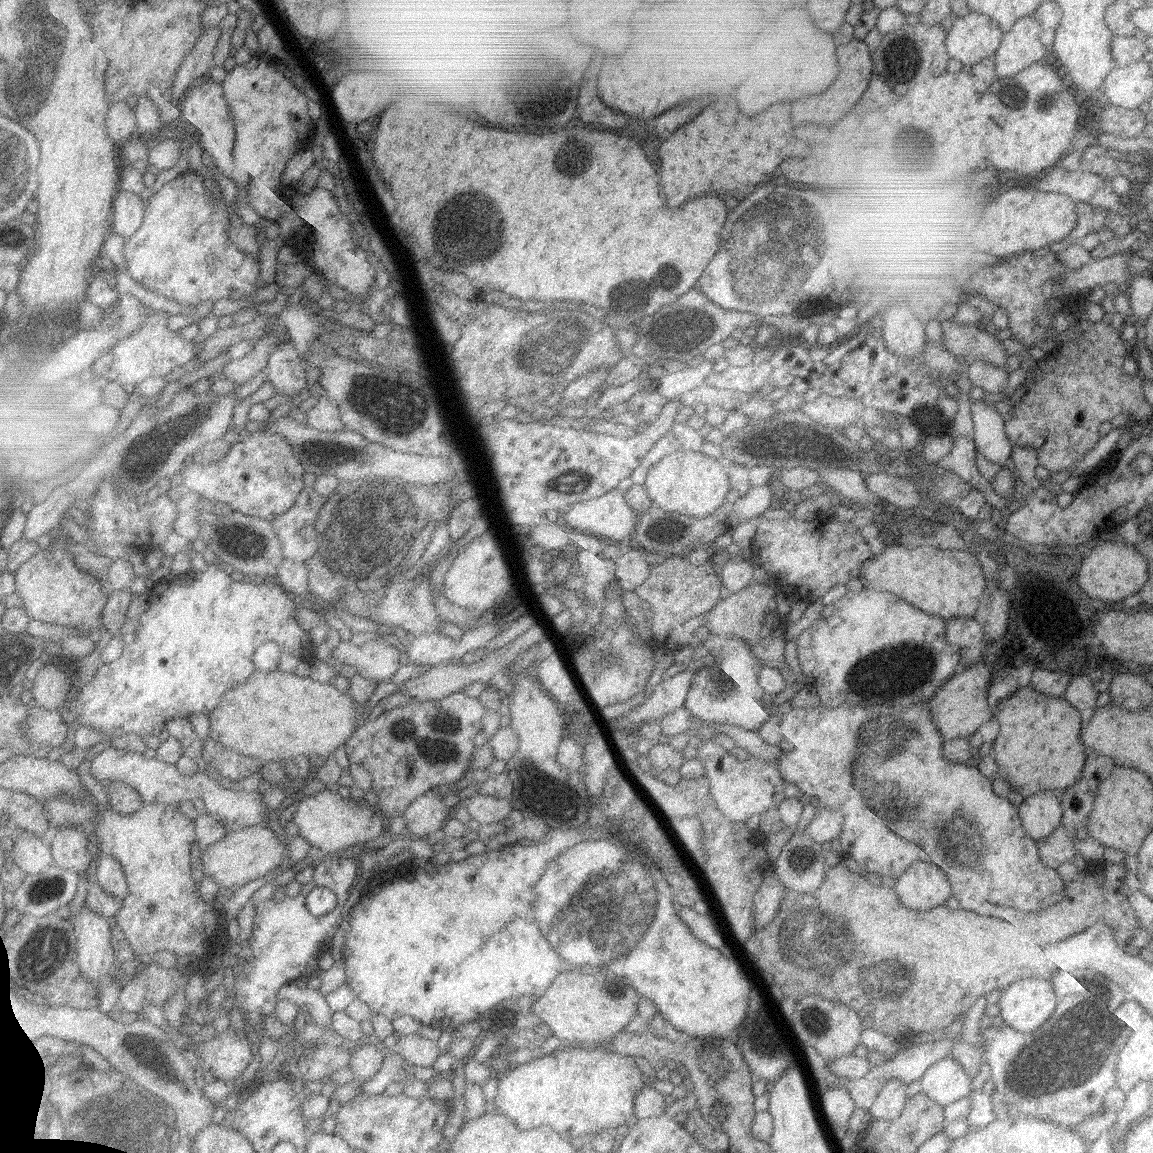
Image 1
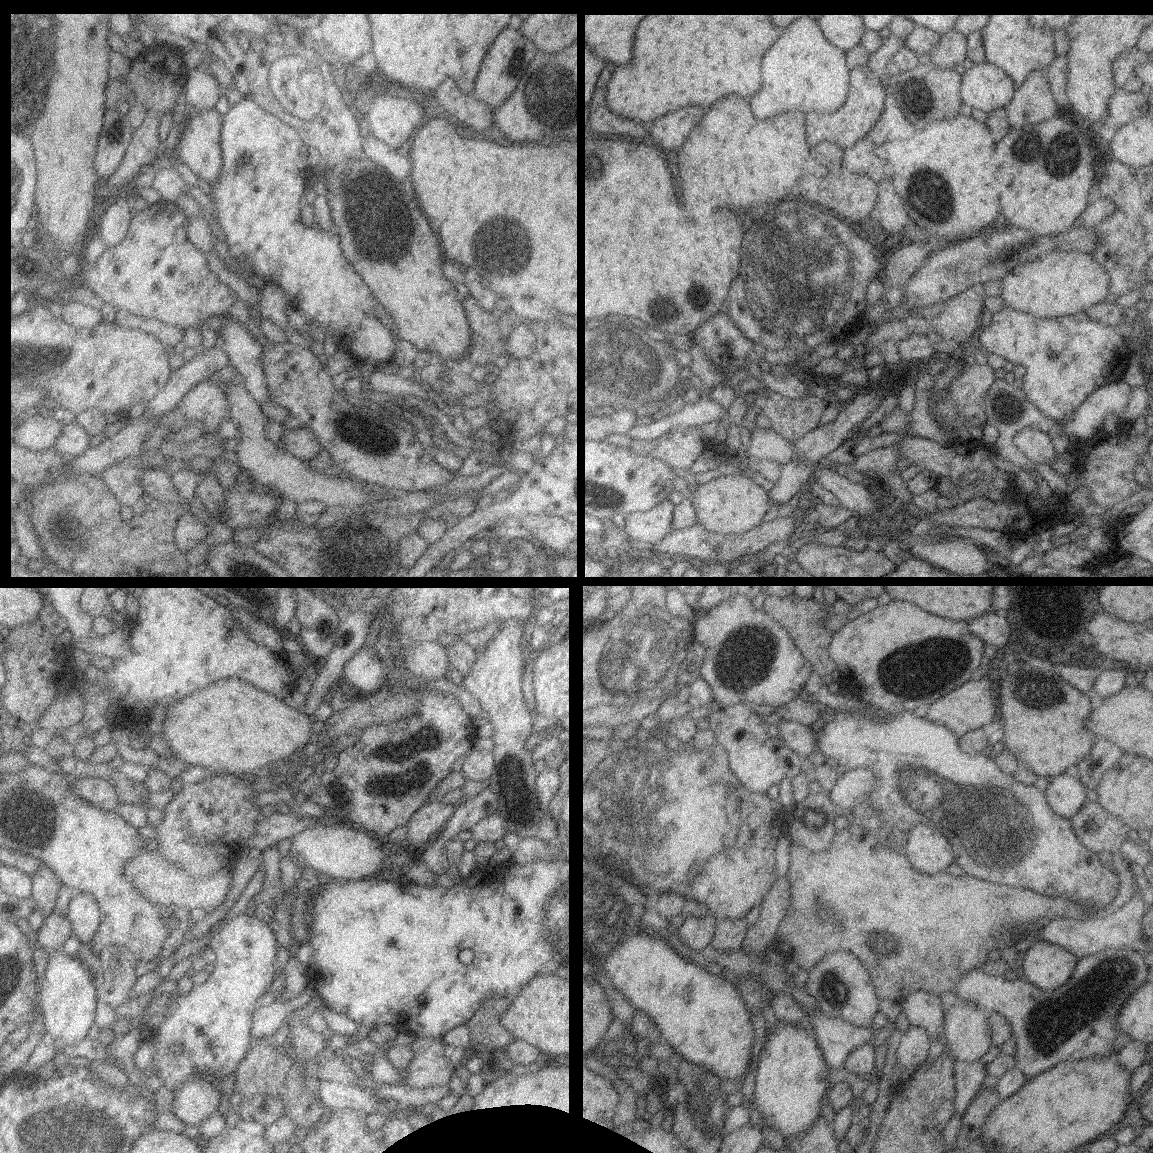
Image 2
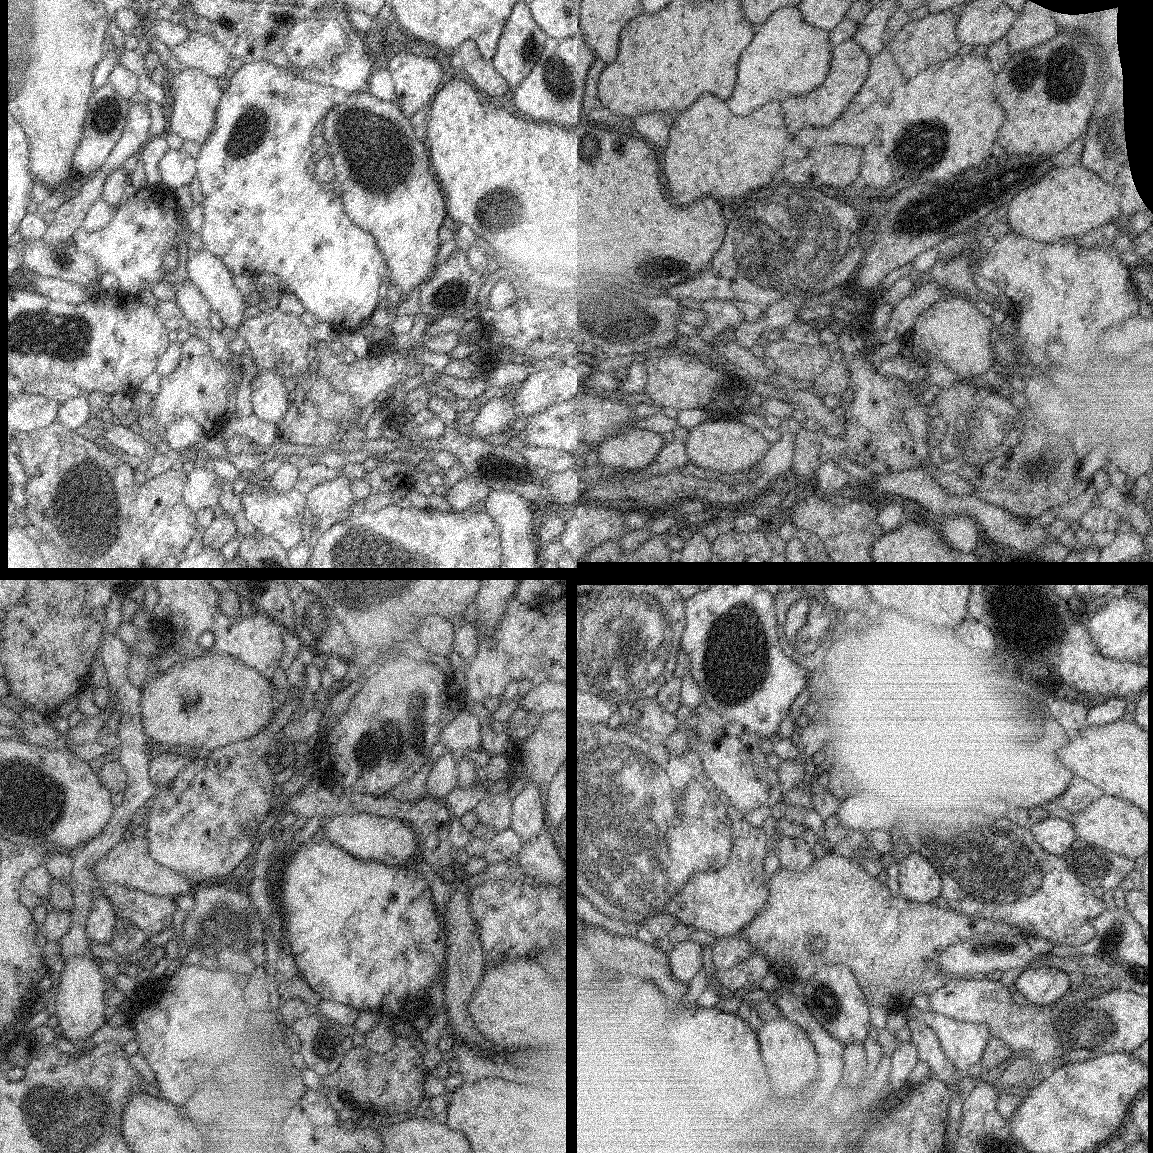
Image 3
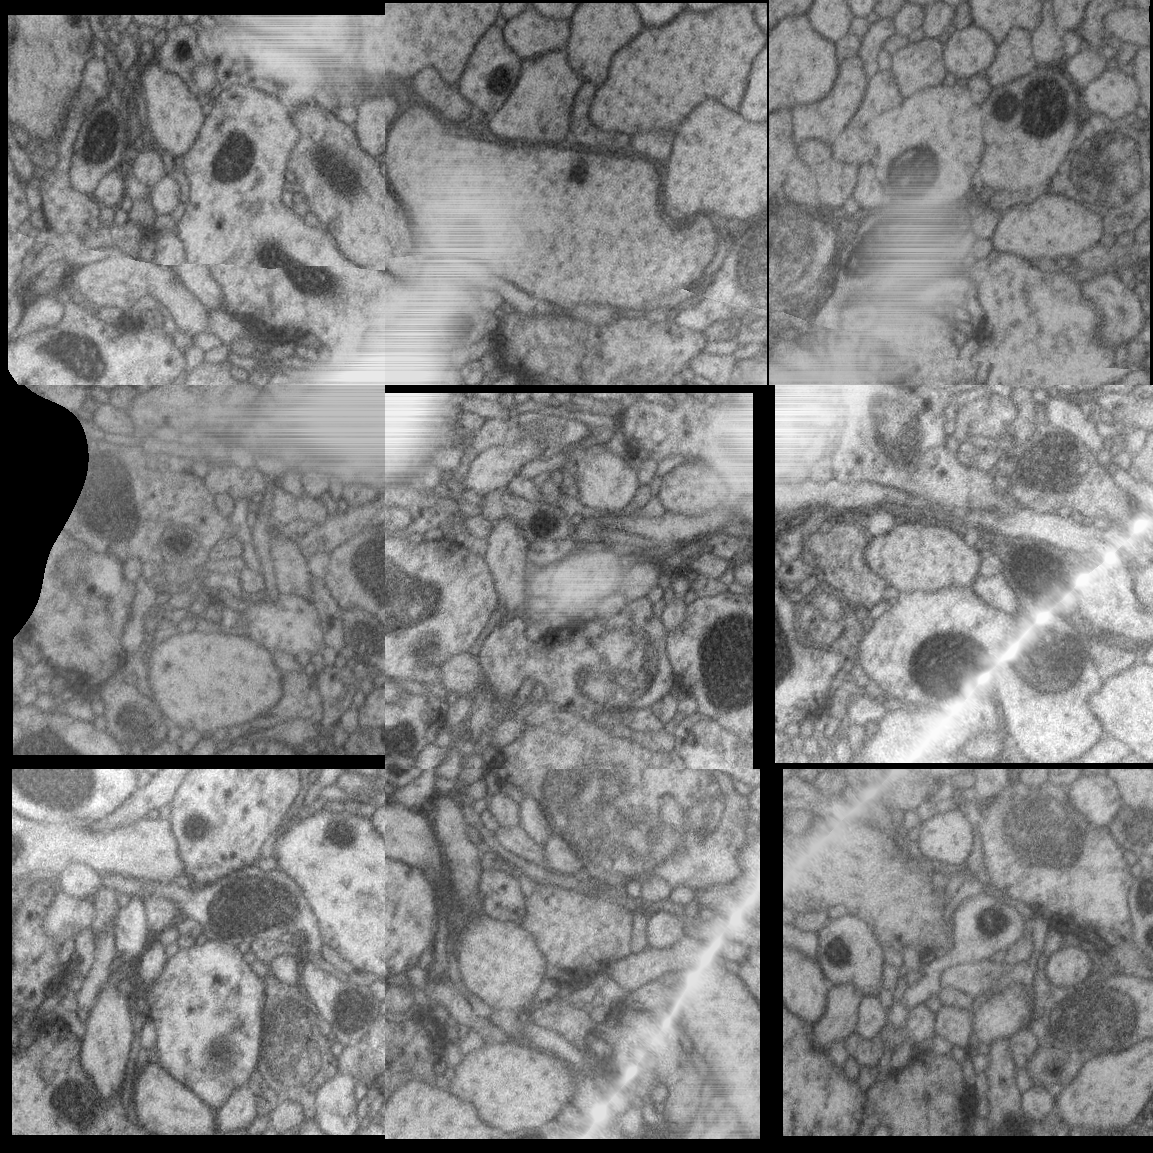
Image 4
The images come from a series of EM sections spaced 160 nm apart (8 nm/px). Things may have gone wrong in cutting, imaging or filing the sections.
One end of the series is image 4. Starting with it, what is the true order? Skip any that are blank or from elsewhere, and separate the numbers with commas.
4, 3, 2, 1

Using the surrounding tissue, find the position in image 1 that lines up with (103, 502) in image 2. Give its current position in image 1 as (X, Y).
(124, 481)

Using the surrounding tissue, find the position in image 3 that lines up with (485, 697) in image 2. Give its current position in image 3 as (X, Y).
(473, 663)

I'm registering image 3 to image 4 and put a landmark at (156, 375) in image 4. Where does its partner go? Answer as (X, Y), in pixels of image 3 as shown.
(146, 354)

